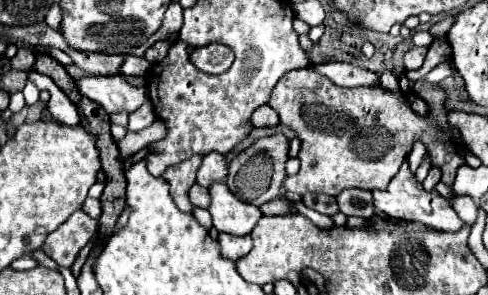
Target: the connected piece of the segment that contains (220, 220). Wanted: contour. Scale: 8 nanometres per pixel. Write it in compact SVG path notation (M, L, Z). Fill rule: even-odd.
M221 182L213 184L209 188L209 194L211 194L209 212L213 216L213 226L217 228L217 232L247 236L263 216L259 208L237 200Z

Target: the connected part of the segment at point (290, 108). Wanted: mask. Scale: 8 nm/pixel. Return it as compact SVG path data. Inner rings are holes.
M309 68L289 72L275 86L269 100L269 106L279 112L281 122L295 130L301 140L301 168L295 176L285 180L285 190L297 196L307 192L339 196L347 188L387 188L389 180L399 172L403 160L411 154L415 142L425 144L431 166L439 168L441 182L451 186L455 180L455 170L465 164L465 158L455 146L461 144L465 150L467 146L459 130L447 122L447 94L437 84L421 80L413 82L411 92L427 102L429 112L425 116L413 112L405 94L399 96L381 86L341 88L327 76Z

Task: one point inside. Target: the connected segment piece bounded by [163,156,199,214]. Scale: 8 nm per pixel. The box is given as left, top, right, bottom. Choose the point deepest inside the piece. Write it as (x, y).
(182, 177)

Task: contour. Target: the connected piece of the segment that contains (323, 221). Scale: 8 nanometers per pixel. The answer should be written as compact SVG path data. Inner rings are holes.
M293 202L293 204L295 204L295 208L297 208L301 214L309 218L311 222L319 228L329 229L334 225L331 217L318 213L317 211L305 206L305 204L301 204L301 202Z

